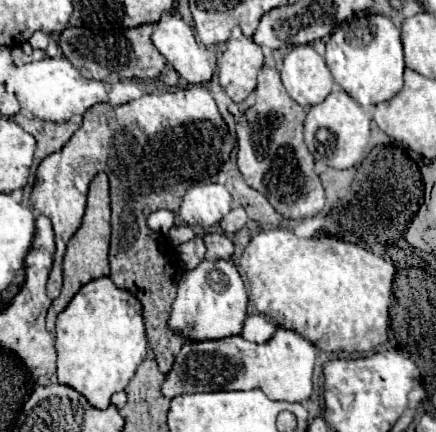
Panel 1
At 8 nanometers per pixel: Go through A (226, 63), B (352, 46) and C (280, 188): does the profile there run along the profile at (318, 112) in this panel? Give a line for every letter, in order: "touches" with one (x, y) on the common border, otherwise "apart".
A: apart
B: touches (348, 94)
C: touches (303, 136)

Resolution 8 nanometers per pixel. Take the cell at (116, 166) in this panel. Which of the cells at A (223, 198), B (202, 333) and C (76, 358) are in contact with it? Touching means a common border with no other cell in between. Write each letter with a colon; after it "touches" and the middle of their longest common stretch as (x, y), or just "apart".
A: touches (185, 192)
B: touches (168, 313)
C: touches (140, 306)

